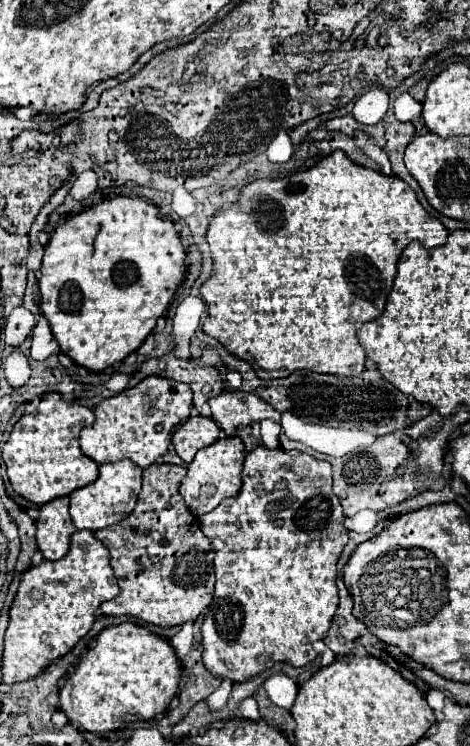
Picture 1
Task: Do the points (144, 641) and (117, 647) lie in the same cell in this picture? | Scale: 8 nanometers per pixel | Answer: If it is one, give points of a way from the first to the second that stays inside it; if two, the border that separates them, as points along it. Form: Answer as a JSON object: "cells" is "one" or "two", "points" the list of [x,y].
{"cells":"one","points":[[131,642]]}

